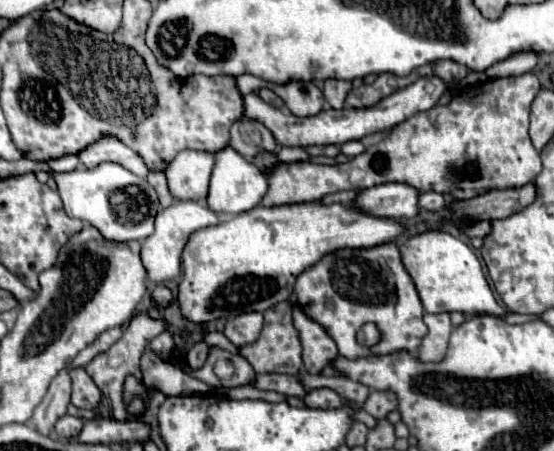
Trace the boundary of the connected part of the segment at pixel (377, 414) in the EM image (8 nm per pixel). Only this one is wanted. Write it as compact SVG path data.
M372 391L366 399L366 403L362 405L362 409L366 413L370 413L374 419L384 419L388 411L396 409L396 399L394 393L388 391Z

